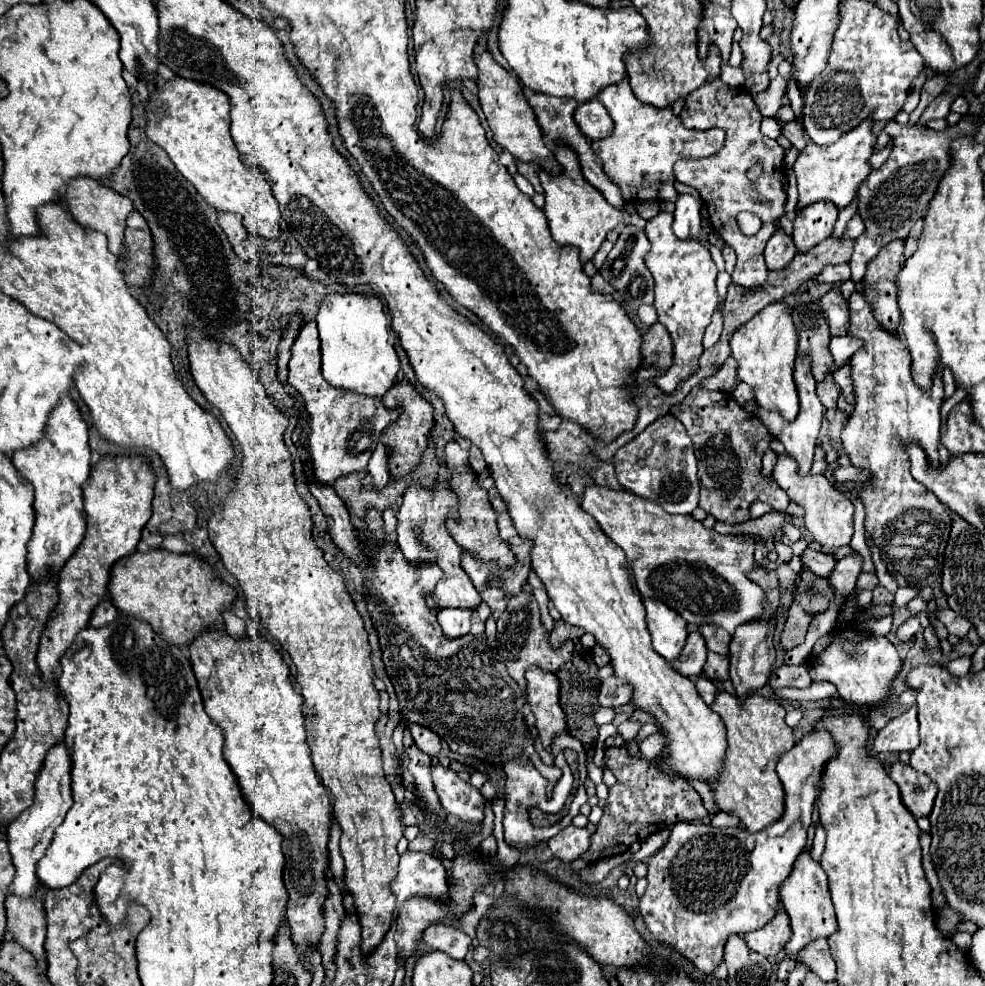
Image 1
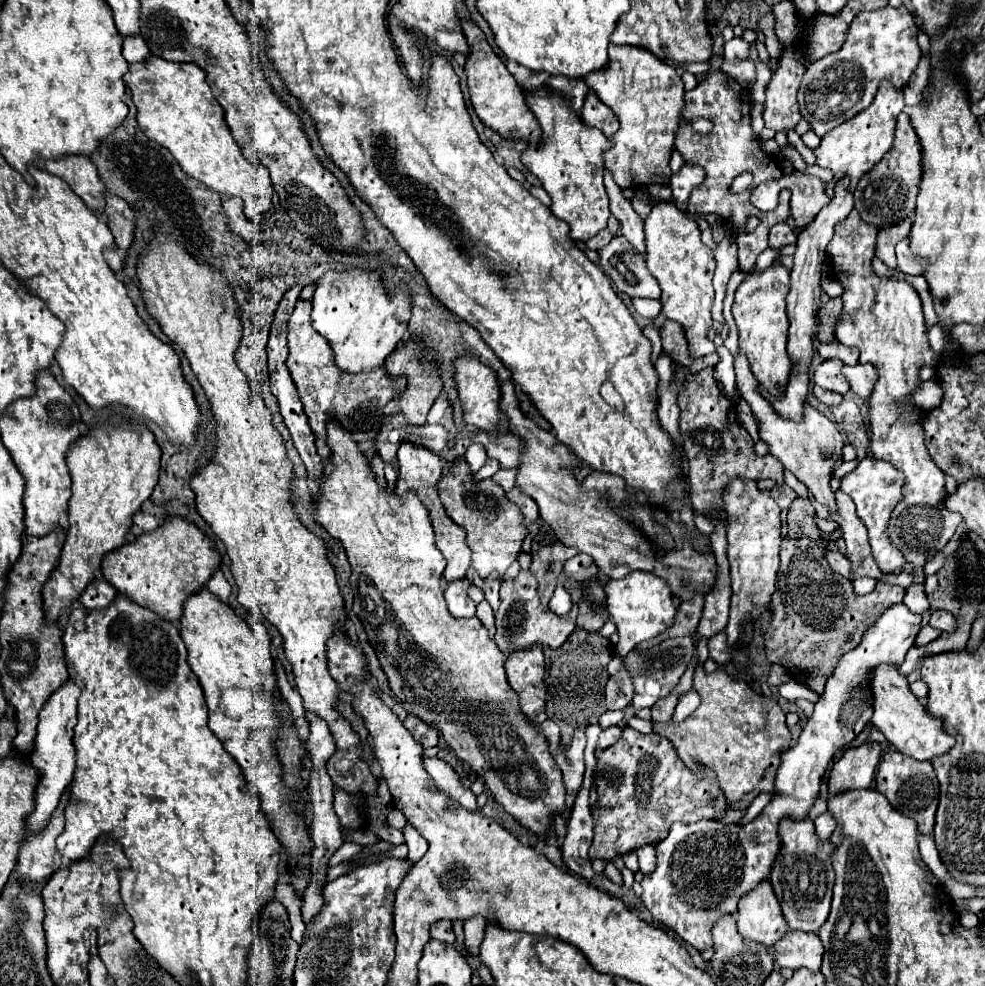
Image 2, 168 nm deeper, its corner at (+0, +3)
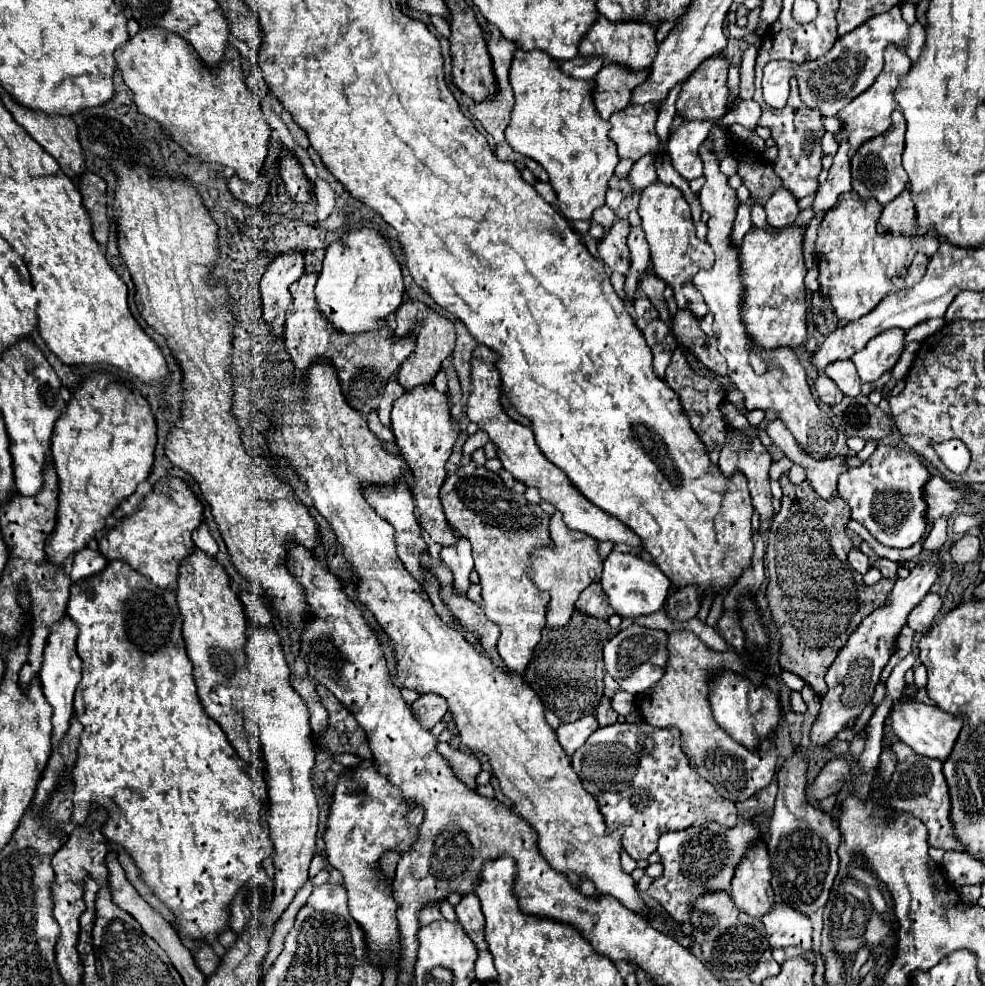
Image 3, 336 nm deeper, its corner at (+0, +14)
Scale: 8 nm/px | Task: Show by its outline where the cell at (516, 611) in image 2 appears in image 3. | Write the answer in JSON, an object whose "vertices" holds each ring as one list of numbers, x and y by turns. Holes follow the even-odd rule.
{"vertices":[[554,512,554,516,550,518,550,538,552,538,552,546,540,546,530,554,528,578,536,584,540,592,550,594,546,626,558,628,564,626,574,614,574,602,578,600,580,592,588,584,600,580,602,560,596,554,598,544,592,542,592,538,584,538,584,534,572,534,572,530,564,526,560,512]]}

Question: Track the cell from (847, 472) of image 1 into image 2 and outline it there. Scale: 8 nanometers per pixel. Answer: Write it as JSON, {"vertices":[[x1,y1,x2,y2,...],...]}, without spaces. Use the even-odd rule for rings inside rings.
{"vertices":[[874,457,862,459,856,471,846,475,840,485,840,489,852,497,856,505,856,515,868,529,868,541,872,547,872,555,884,573,890,573,892,569,902,567,906,563,904,555,888,539,888,521,892,517,892,509,902,501,902,485,904,485,904,475,900,473,900,469,896,469,894,465,886,461,878,461]]}

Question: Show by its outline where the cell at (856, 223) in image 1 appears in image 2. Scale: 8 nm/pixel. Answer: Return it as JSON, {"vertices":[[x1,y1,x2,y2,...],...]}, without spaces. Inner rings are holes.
{"vertices":[[856,211,836,225,834,237,828,243,832,275,844,287,842,313,836,321,834,337,846,347,856,347,860,351,860,363,872,363,880,373,880,379,870,395,872,453,876,459,892,463,906,475,906,483,902,487,904,499,892,513,888,535,906,561,920,569,926,559,944,549,956,533,956,527,962,523,958,513,944,507,946,493,936,487,946,483,944,473,938,465,934,465,924,447,924,431,920,425,922,411,908,401,912,391,920,385,918,371,924,365,934,367,940,355,930,349,922,303,914,287,902,279,878,277,874,273,874,243,876,227,864,223]]}

